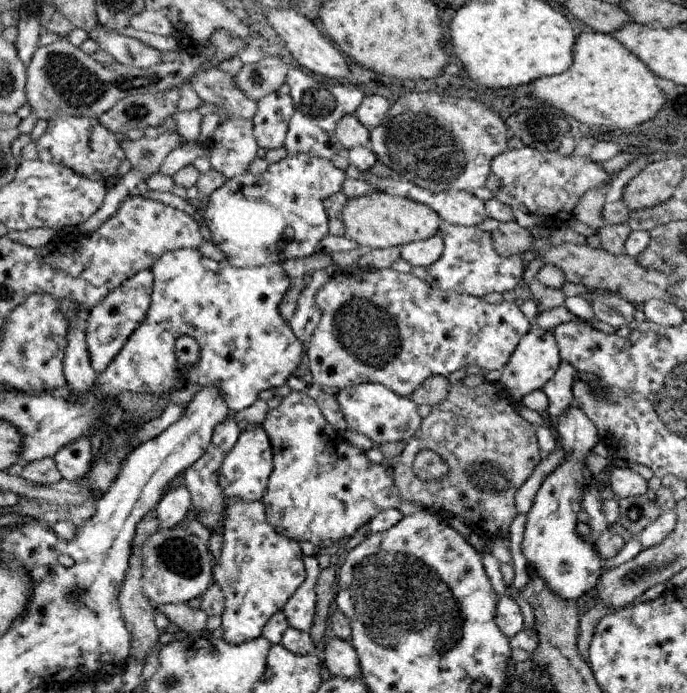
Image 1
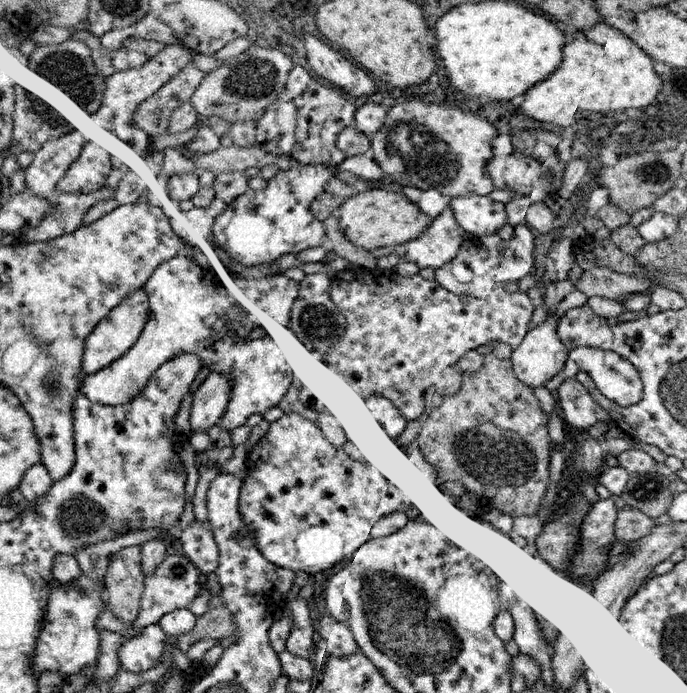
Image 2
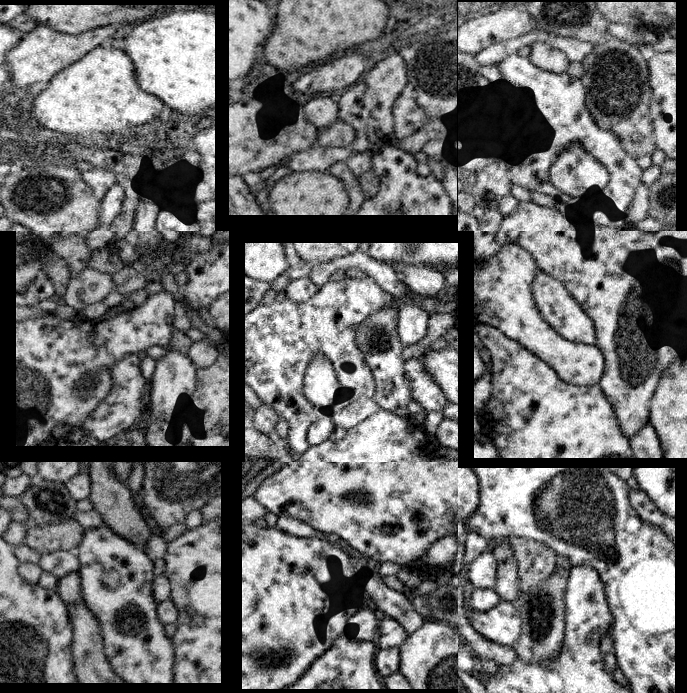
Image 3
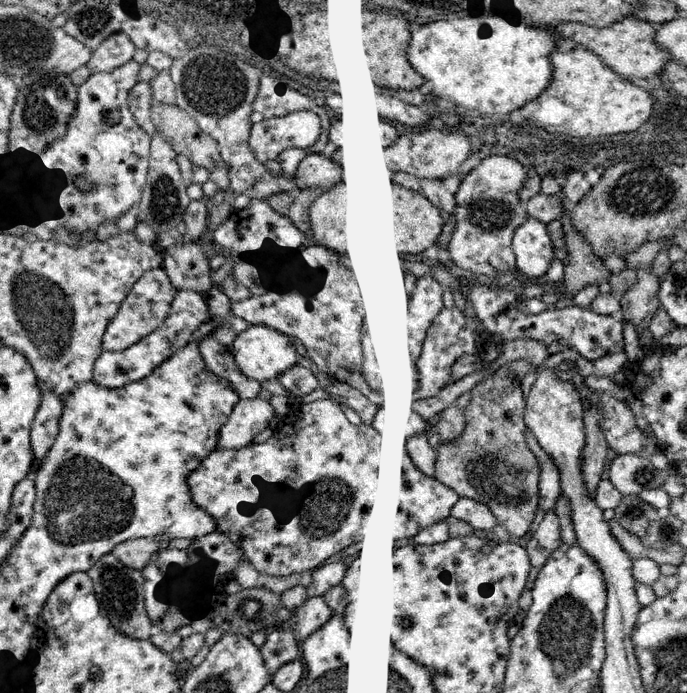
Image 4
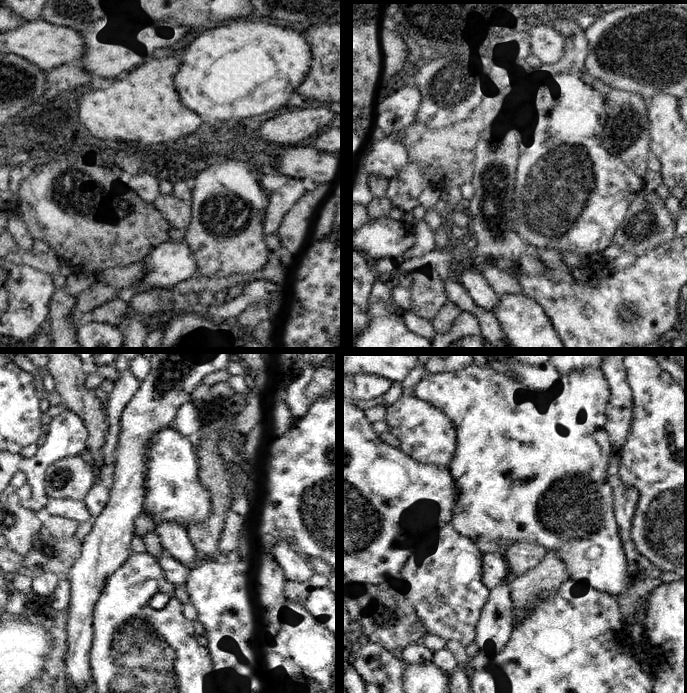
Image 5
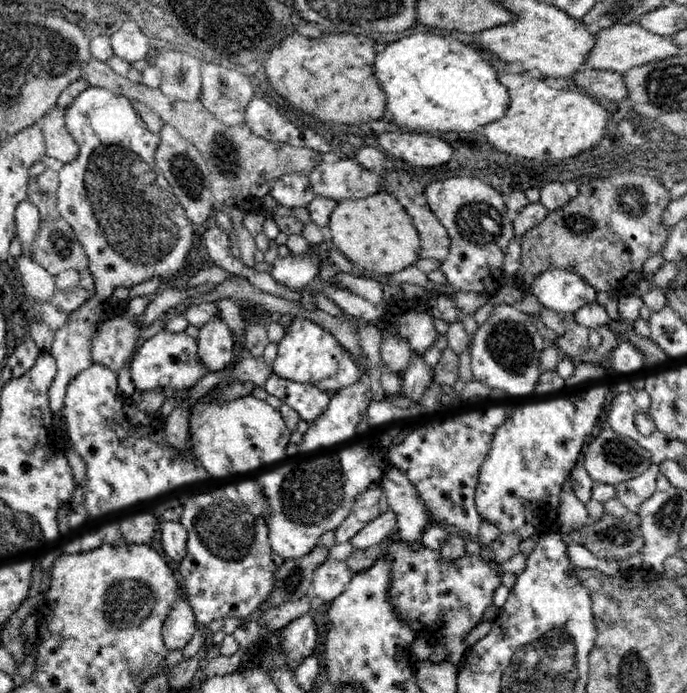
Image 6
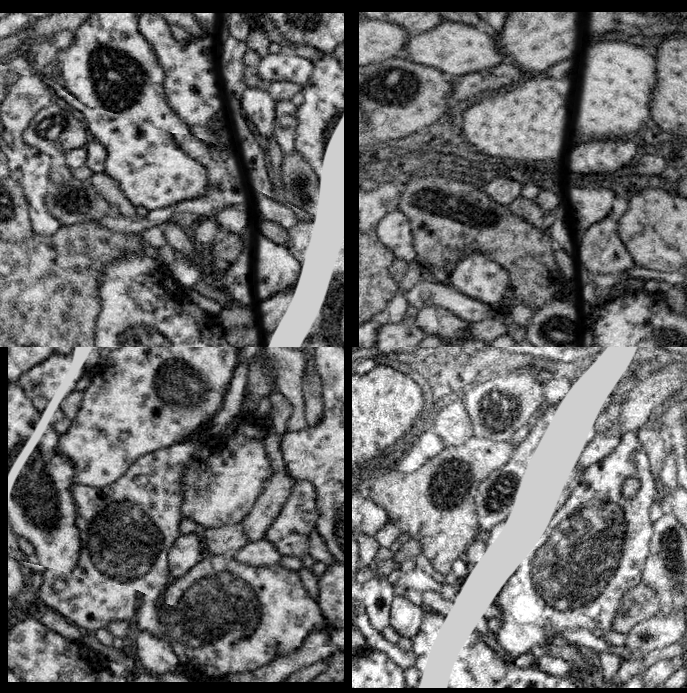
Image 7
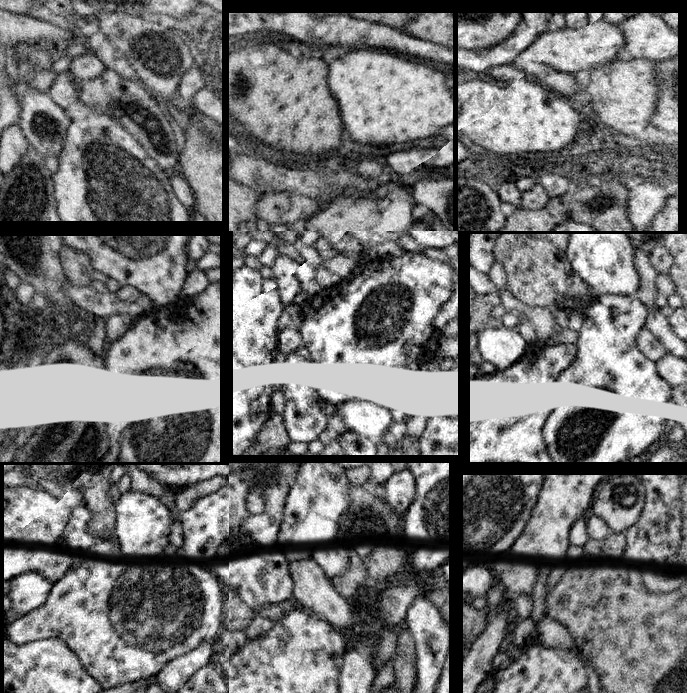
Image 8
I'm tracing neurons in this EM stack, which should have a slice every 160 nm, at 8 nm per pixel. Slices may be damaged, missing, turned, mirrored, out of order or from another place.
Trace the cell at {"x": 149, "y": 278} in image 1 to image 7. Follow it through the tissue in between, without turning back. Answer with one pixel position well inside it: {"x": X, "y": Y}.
{"x": 162, "y": 377}

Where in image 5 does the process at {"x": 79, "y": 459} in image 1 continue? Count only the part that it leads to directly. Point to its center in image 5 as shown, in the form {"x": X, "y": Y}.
{"x": 594, "y": 312}

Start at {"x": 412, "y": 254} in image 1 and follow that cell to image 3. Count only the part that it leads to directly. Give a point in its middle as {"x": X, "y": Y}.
{"x": 252, "y": 249}

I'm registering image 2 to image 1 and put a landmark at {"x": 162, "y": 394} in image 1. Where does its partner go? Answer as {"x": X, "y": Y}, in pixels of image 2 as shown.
{"x": 149, "y": 413}

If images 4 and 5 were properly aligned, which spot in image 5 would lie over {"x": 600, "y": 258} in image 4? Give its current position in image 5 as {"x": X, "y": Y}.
{"x": 117, "y": 260}

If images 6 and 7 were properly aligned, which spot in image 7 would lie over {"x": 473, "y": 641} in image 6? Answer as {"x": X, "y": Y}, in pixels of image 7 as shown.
{"x": 206, "y": 308}

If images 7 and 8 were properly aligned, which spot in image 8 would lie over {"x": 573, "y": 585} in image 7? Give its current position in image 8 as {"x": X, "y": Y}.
{"x": 121, "y": 213}

